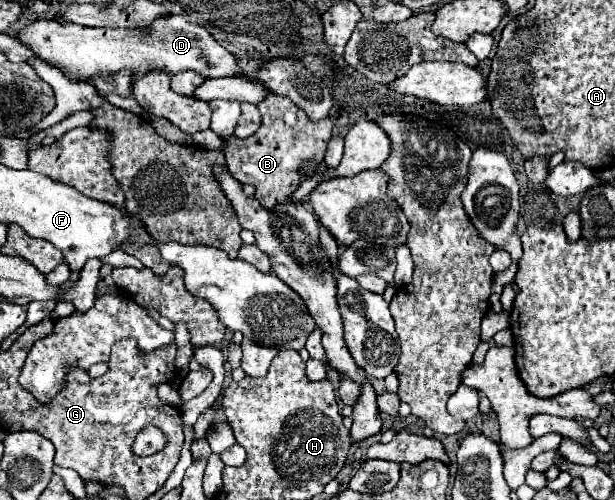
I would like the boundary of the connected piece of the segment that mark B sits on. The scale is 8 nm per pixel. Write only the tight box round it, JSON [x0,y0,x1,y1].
[222,94,332,208]

